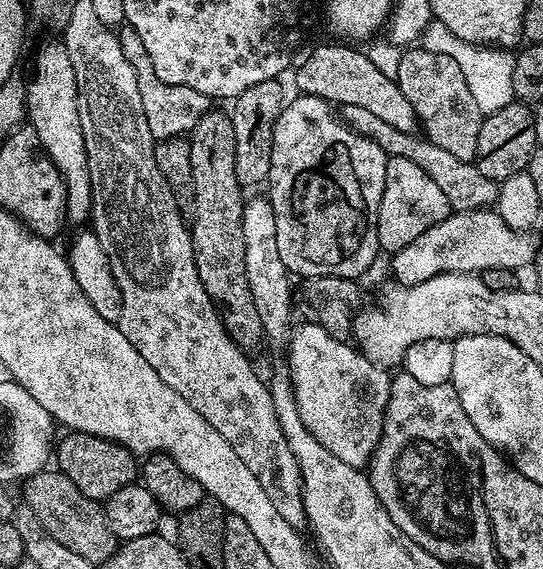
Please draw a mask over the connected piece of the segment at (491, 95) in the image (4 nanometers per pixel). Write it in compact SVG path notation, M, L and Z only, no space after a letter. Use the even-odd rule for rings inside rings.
M436 19L430 21L423 31L419 45L427 51L435 51L439 55L447 55L455 59L459 71L463 71L463 79L467 79L471 96L475 98L475 103L479 103L479 111L482 115L499 111L500 108L515 101L511 83L511 75L515 75L515 56L508 48L467 43Z

